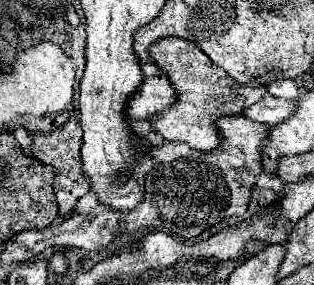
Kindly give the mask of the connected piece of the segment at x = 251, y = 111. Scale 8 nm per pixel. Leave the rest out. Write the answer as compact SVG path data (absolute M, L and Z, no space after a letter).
M265 95L261 101L253 103L247 109L243 109L239 115L247 117L247 119L253 119L257 123L265 123L265 125L273 127L273 125L285 121L291 113L293 113L293 101Z

